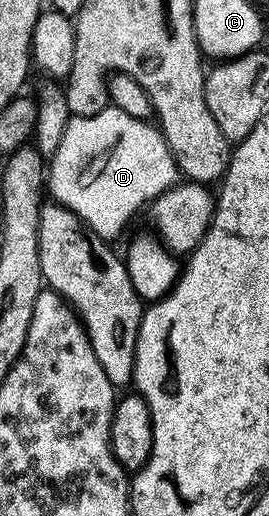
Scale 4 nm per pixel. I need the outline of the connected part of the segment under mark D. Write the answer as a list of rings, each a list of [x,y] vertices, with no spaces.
[[[108,107],[97,111],[97,115],[89,115],[88,117],[71,117],[65,127],[65,135],[61,135],[61,143],[57,143],[57,151],[49,159],[49,193],[51,193],[56,202],[64,205],[69,211],[73,211],[83,221],[84,225],[88,225],[97,236],[103,238],[104,241],[114,242],[114,237],[119,237],[123,233],[123,224],[138,211],[139,208],[146,206],[148,203],[160,197],[164,191],[176,184],[177,170],[175,168],[175,160],[169,151],[169,147],[165,143],[162,133],[150,120],[142,121],[141,119],[133,119],[133,115],[125,115],[125,111]]]

